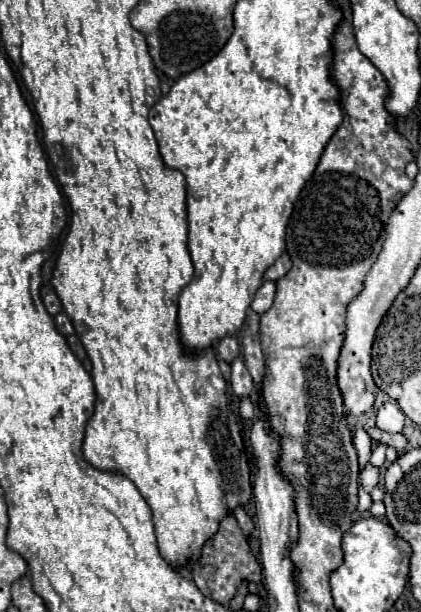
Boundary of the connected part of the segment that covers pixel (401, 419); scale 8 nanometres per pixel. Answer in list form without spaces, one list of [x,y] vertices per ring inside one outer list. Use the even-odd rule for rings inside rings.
[[[387,400],[377,410],[377,426],[385,432],[401,432],[405,426],[405,414],[395,400]]]

